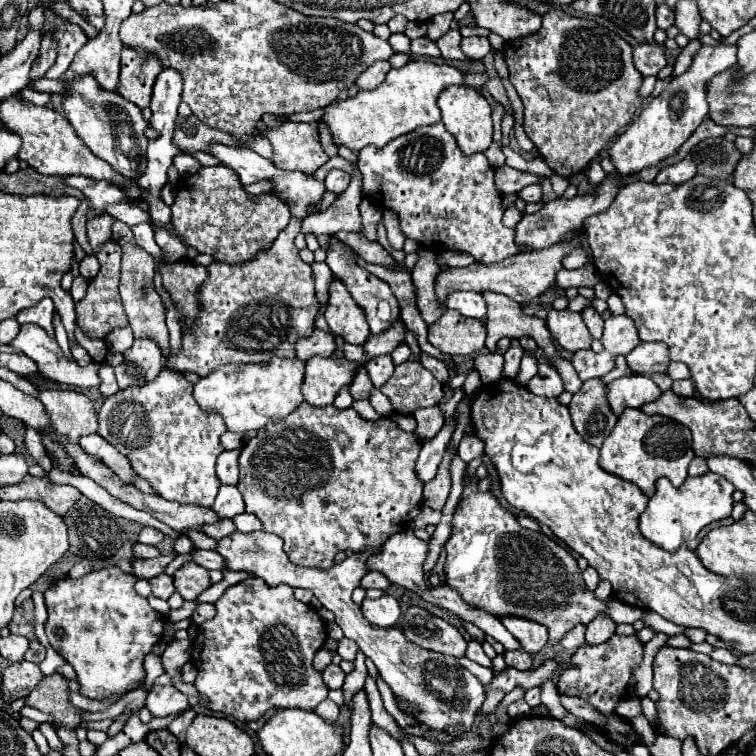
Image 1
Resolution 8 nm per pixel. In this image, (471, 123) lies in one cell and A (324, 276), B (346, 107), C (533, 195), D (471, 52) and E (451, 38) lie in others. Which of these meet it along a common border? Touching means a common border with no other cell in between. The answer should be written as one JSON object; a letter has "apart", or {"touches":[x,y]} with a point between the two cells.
{"A":"apart","B":{"touches":[439,97]},"C":"apart","D":"apart","E":"apart"}

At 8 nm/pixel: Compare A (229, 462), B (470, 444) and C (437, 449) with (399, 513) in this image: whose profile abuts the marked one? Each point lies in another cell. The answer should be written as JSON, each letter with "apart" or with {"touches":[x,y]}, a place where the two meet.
{"A":{"touches":[238,465]},"B":"apart","C":{"touches":[415,466]}}

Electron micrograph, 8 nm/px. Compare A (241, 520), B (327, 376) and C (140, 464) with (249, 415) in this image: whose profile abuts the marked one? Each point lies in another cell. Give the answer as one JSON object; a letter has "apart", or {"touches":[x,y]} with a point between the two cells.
{"A":"apart","B":{"touches":[302,382]},"C":{"touches":[206,412]}}

